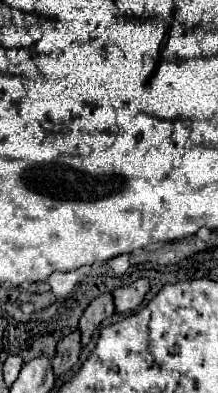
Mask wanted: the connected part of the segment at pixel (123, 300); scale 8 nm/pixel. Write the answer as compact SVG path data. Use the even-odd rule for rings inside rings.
M144 277L138 279L138 281L134 281L128 287L114 289L112 295L114 295L116 313L124 313L124 311L136 309L142 303L142 299L144 299L146 293L148 293L148 279L144 279Z

